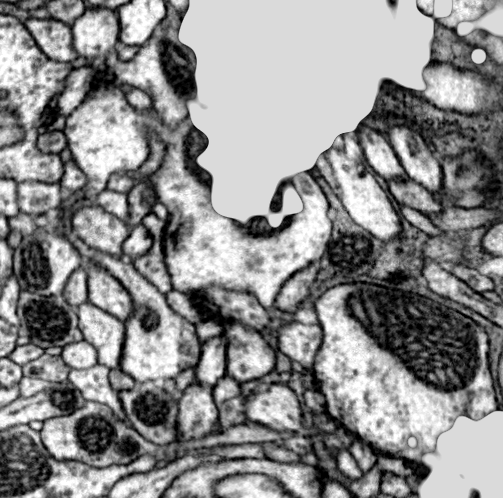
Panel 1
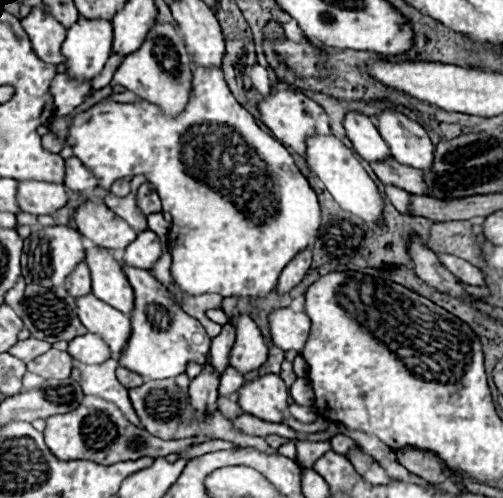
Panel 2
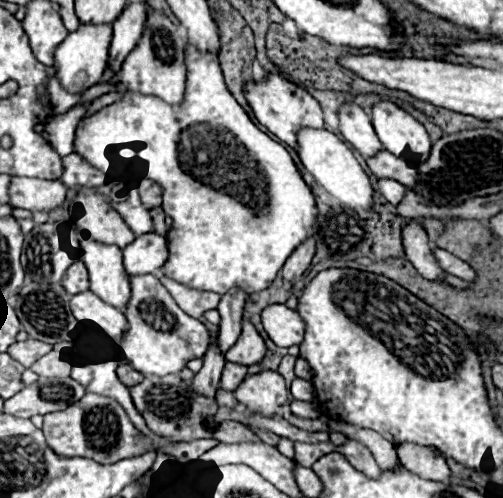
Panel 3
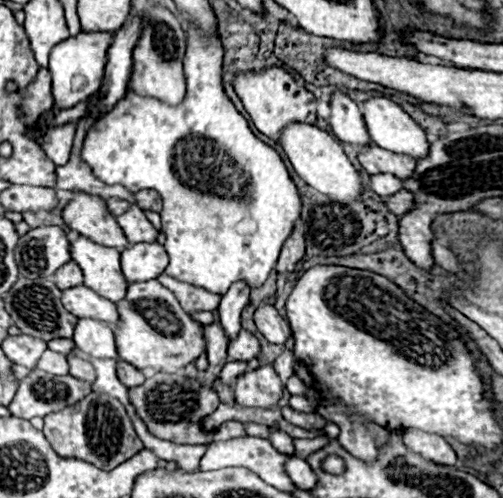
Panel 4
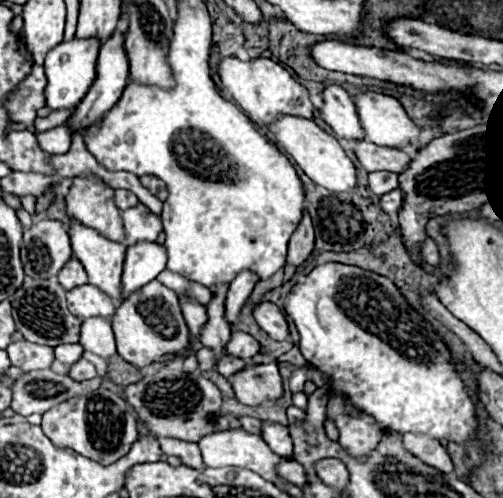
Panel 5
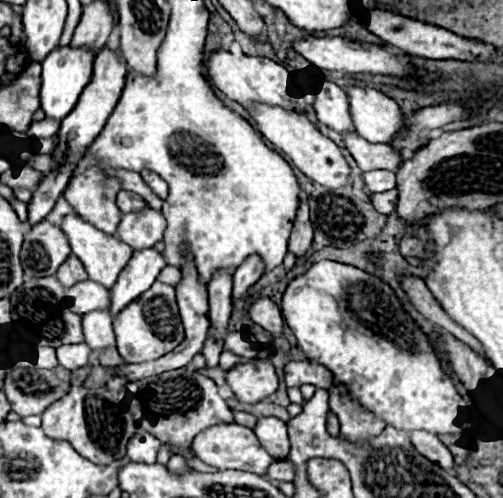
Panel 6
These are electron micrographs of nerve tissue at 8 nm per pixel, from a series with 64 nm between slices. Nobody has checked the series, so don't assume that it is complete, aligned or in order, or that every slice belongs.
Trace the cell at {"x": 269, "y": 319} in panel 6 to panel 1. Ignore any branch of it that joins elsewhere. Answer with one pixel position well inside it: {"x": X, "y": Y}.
{"x": 299, "y": 340}

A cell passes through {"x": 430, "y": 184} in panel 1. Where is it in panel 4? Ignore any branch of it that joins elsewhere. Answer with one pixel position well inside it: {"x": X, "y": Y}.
{"x": 389, "y": 127}

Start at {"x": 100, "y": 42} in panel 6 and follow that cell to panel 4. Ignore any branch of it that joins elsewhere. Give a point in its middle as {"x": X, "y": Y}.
{"x": 103, "y": 5}

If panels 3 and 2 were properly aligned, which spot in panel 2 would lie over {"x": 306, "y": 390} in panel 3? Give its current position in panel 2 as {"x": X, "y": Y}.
{"x": 306, "y": 390}

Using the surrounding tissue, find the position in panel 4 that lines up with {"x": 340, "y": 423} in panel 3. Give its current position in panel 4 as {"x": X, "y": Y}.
{"x": 339, "y": 418}

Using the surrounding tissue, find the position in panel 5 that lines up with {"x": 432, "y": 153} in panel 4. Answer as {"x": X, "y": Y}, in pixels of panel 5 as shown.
{"x": 430, "y": 152}

